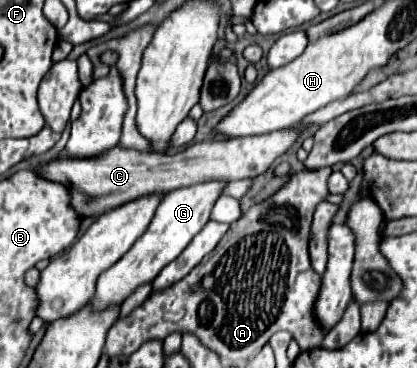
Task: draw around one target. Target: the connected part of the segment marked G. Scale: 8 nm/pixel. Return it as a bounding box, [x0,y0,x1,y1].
[90,182,226,308]

